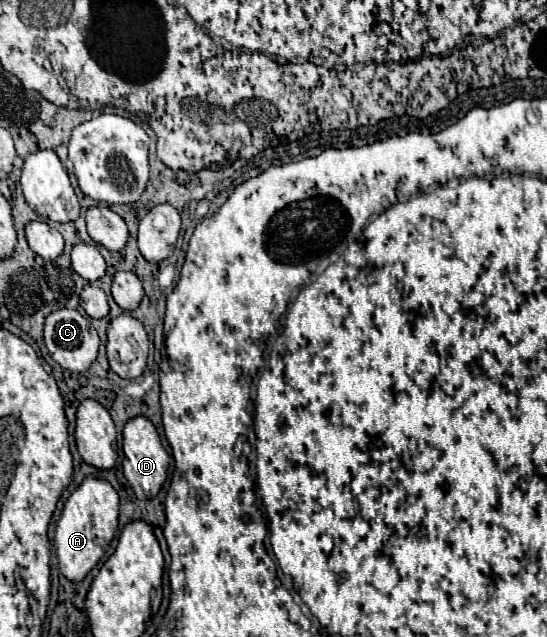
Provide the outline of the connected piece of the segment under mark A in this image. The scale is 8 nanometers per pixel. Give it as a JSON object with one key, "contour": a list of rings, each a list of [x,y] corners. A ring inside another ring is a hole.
{"contour":[[[85,476],[83,482],[65,500],[61,518],[57,522],[55,540],[53,540],[57,548],[59,570],[65,578],[79,582],[101,560],[101,556],[105,554],[105,548],[115,536],[115,530],[119,524],[117,518],[119,518],[119,496],[115,488],[103,478]]]}

